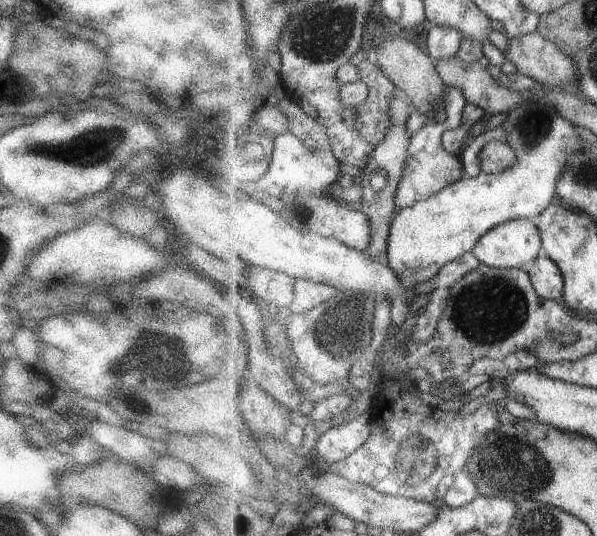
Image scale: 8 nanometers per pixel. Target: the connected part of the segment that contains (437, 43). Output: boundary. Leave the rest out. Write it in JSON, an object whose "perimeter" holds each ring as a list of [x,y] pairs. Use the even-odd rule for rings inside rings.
{"perimeter":[[[444,25],[436,26],[430,30],[427,38],[428,52],[436,60],[446,60],[460,52],[462,42],[464,42],[462,30]]]}

